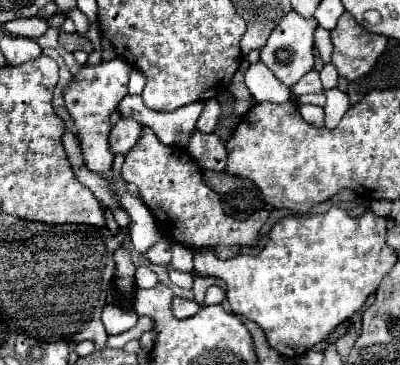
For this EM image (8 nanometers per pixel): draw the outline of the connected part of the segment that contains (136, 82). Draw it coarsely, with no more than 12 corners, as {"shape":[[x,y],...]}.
{"shape":[[131,71],[129,95],[143,91],[143,73]]}

